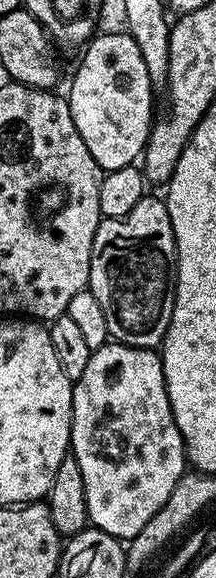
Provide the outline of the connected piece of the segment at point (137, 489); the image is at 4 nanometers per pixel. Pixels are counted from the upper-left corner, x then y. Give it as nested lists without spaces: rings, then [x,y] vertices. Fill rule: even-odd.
[[[107,341],[100,349],[91,351],[88,366],[84,368],[84,373],[80,373],[78,379],[73,380],[73,385],[70,451],[80,465],[80,477],[84,477],[84,497],[88,501],[88,520],[104,533],[115,535],[120,541],[129,541],[136,537],[136,533],[140,533],[140,529],[144,529],[144,525],[148,525],[148,521],[152,521],[152,517],[156,517],[156,513],[160,513],[160,505],[168,501],[172,489],[176,489],[176,481],[180,481],[180,477],[188,470],[186,442],[182,440],[182,434],[174,420],[170,398],[166,392],[162,356],[157,350],[148,347],[129,347],[126,343]]]

